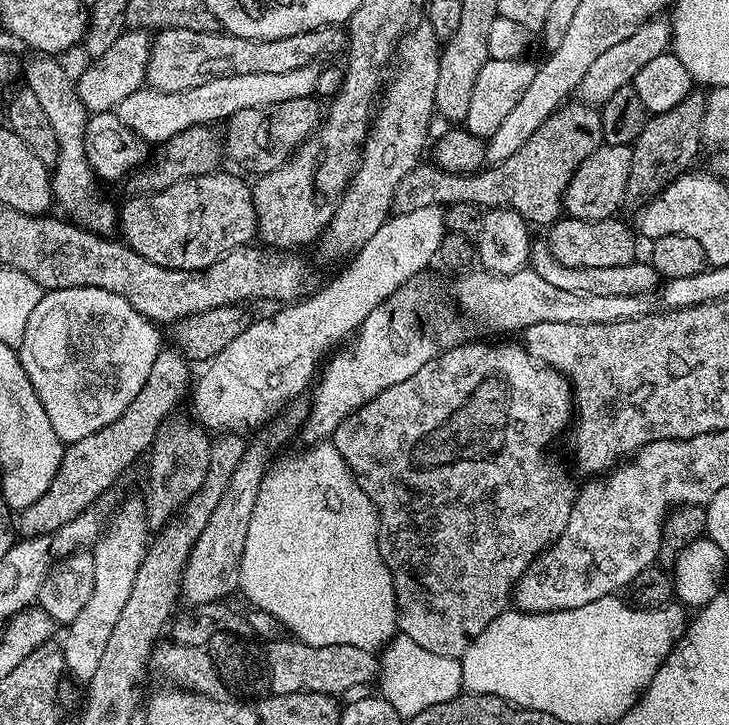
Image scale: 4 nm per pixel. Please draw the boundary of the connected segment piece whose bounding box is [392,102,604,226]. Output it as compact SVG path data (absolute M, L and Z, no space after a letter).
M583 102L572 103L565 103L552 112L550 118L546 118L546 122L542 122L542 126L538 126L538 130L534 130L534 134L530 134L526 143L513 156L506 158L506 162L498 162L485 167L475 174L443 172L432 162L416 164L414 170L410 170L410 174L406 174L406 178L402 178L402 182L398 182L398 190L394 190L393 209L396 212L409 212L410 210L422 210L422 206L447 206L458 202L470 202L485 210L513 208L532 226L555 224L557 220L561 219L564 212L566 186L570 182L570 178L574 178L574 170L578 170L578 166L582 166L582 162L586 162L586 158L590 158L590 154L594 154L594 150L598 150L604 143L600 108Z

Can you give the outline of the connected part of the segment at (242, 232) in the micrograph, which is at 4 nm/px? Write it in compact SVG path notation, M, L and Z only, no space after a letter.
M217 170L205 176L179 180L174 182L174 186L166 186L166 190L161 192L133 195L133 200L126 201L124 208L122 204L118 212L118 232L123 243L142 254L142 258L150 258L150 262L158 266L191 272L209 268L228 252L251 245L257 235L258 225L249 181L239 180L238 177L224 171Z

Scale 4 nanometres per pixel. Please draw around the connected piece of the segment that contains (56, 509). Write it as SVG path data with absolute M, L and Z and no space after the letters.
M175 346L161 347L158 358L154 358L154 366L150 370L150 378L146 378L146 386L142 386L142 390L138 390L138 398L134 398L134 402L130 402L130 406L126 406L126 410L118 418L114 418L114 422L110 422L110 426L102 426L102 430L98 430L98 434L90 434L90 438L82 438L78 442L67 445L64 450L64 457L60 463L58 474L54 474L54 482L50 482L50 490L46 490L46 494L42 494L42 498L38 498L38 502L34 502L32 506L26 506L18 516L18 532L21 537L29 536L51 536L52 533L59 530L62 526L66 526L66 522L70 522L74 518L78 518L82 513L89 511L93 507L92 504L140 455L147 453L152 447L152 443L156 441L162 429L165 427L168 414L172 407L185 396L190 388L190 380L188 384L188 367L189 361L183 352Z

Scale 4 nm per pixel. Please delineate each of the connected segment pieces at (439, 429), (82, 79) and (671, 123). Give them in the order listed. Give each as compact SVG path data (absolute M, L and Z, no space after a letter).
M472 343L457 344L446 352L438 353L433 360L426 362L426 366L422 366L422 370L418 370L418 374L406 378L406 382L398 382L398 386L390 386L390 390L382 390L382 394L363 404L357 412L350 413L330 437L338 454L342 454L346 466L350 466L358 486L366 490L380 516L378 550L394 582L399 631L414 638L414 642L418 642L422 650L457 658L463 655L472 640L478 638L494 618L498 618L500 612L509 607L516 581L540 553L556 543L562 530L566 530L574 499L571 482L560 474L544 453L555 442L556 435L564 427L565 431L574 420L572 386L568 383L568 377L528 355L528 349L523 343Z
M125 30L100 60L91 61L87 65L89 68L75 77L75 92L89 113L119 109L122 98L130 98L130 94L145 87L151 49L152 36L147 31Z
M693 90L674 110L666 110L649 115L642 134L636 143L631 145L632 165L628 179L627 195L639 202L647 202L660 195L669 180L689 171L696 160L696 155L702 149L700 127L706 114L705 93Z

